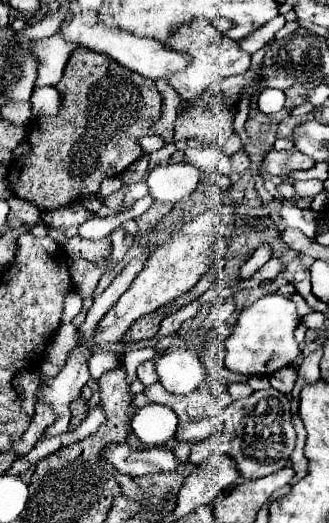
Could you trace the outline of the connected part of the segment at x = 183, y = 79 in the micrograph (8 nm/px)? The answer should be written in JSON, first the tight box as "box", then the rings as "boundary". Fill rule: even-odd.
{"box":[162,19,250,97],"boundary":[[[196,19],[188,25],[182,25],[178,31],[174,31],[166,41],[162,41],[168,49],[180,51],[180,53],[188,53],[192,59],[188,63],[188,67],[180,73],[172,73],[166,81],[182,95],[182,97],[196,97],[200,95],[204,89],[208,89],[212,83],[232,77],[232,75],[240,75],[248,69],[250,65],[250,55],[244,53],[240,49],[240,43],[222,35],[208,19]]]}

